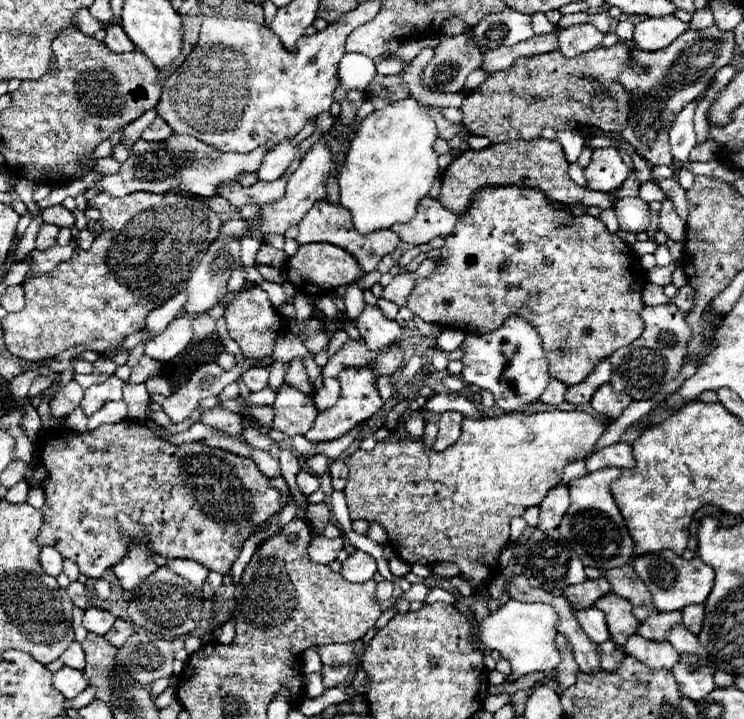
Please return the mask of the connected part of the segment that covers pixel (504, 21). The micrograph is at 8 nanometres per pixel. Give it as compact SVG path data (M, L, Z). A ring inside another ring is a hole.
M505 8L499 14L489 14L477 28L473 28L477 46L485 48L497 48L497 46L511 46L523 40L529 40L533 36L531 30L531 16L521 14L513 8Z

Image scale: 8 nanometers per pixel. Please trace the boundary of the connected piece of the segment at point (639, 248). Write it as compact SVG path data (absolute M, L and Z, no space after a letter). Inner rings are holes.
M647 240L644 242L636 241L632 245L632 250L637 254L637 256L642 256L645 254L654 254L658 248L658 244L654 241Z

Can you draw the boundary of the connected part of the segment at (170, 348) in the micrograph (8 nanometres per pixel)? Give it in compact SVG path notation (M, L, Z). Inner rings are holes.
M175 318L163 334L145 344L145 354L153 360L169 362L173 356L185 350L185 344L189 344L191 336L191 318Z

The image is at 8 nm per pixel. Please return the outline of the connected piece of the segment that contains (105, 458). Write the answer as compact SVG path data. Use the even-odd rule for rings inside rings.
M133 420L101 424L97 430L85 434L51 430L43 436L39 458L49 470L43 482L45 506L41 512L45 514L45 522L37 536L39 546L57 548L63 558L77 562L81 574L87 578L101 578L129 548L129 540L123 540L125 536L119 530L119 512L129 514L135 522L143 522L153 554L163 558L189 558L211 572L229 574L243 542L285 506L281 492L269 484L269 478L259 472L257 464L249 464L249 460L219 450L209 450L209 454L183 454L183 444L169 444L147 426Z

